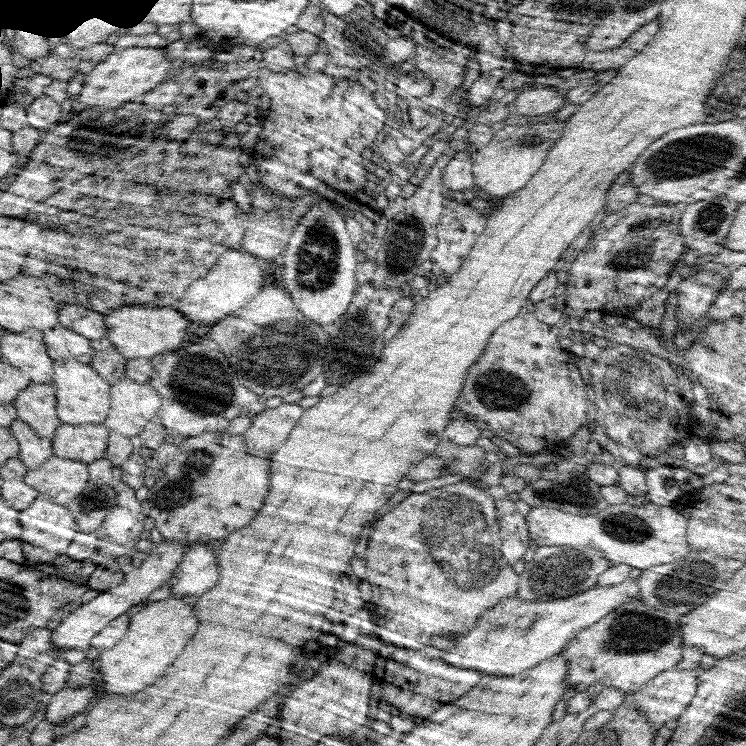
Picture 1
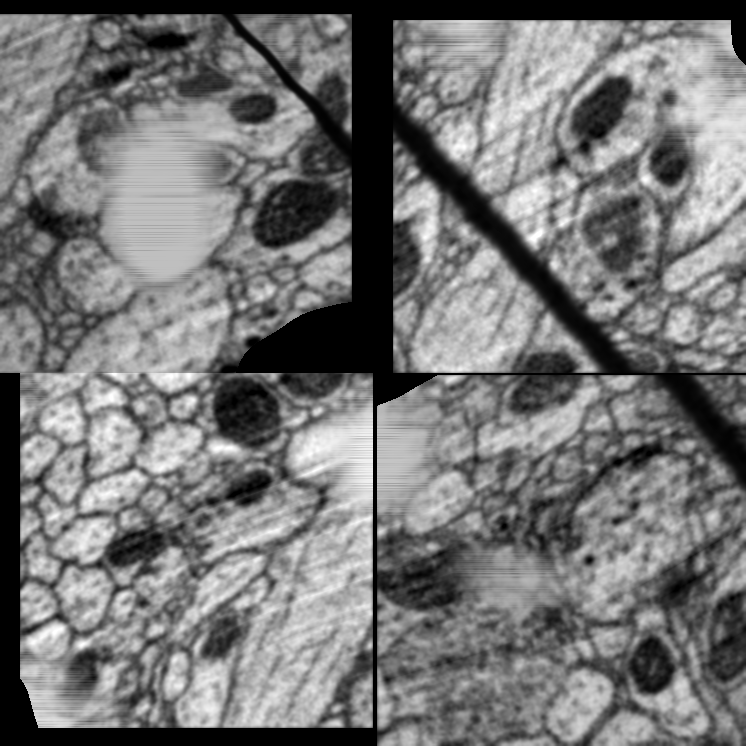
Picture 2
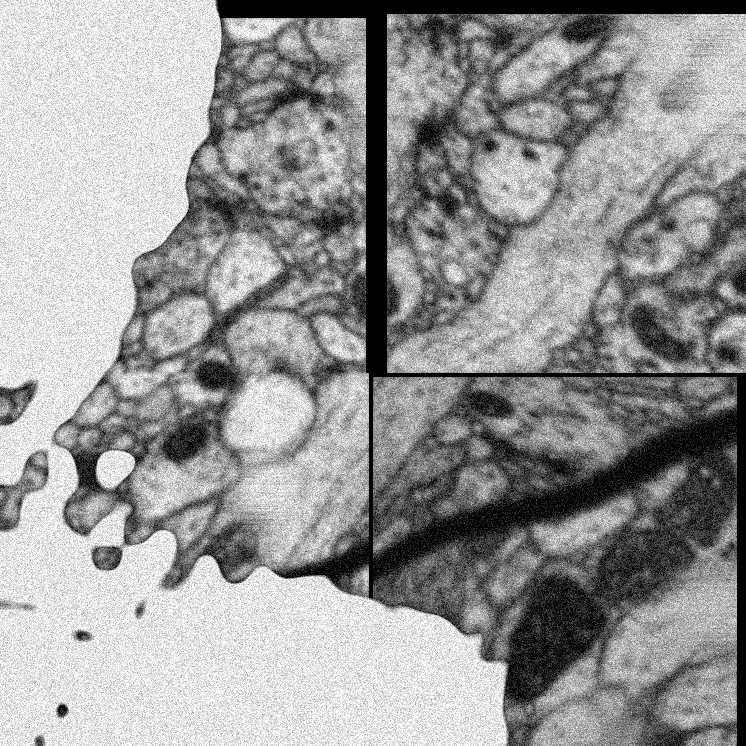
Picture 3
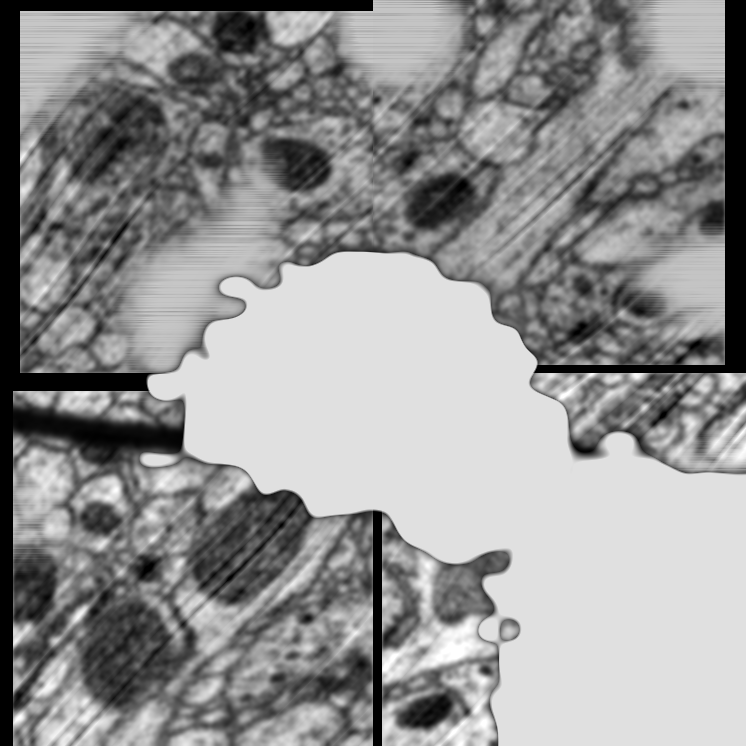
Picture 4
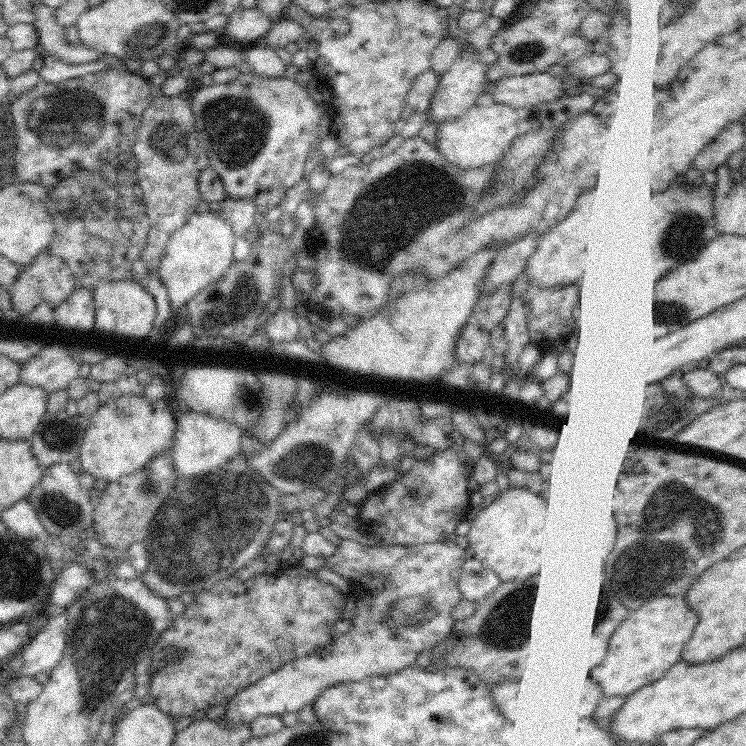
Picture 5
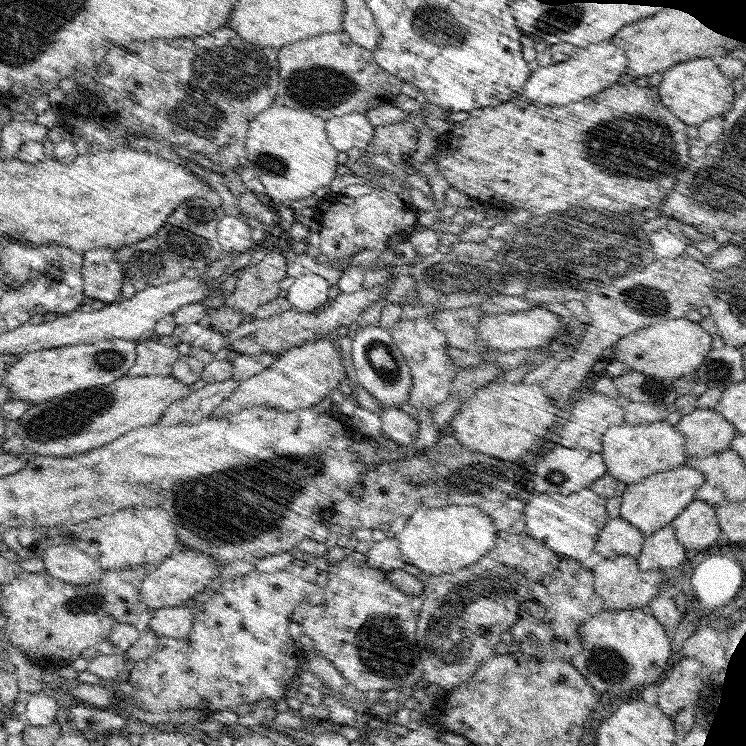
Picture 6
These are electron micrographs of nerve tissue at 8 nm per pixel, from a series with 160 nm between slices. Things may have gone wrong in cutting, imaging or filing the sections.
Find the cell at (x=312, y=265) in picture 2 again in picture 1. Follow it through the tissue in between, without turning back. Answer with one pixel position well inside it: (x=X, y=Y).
(x=665, y=698)

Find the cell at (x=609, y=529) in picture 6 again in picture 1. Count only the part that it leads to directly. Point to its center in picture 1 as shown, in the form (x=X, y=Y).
(x=87, y=322)

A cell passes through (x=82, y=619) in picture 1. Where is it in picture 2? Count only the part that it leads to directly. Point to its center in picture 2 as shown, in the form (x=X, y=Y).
(x=228, y=578)

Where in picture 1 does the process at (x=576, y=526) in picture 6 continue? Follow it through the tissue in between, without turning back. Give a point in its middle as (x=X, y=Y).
(x=136, y=331)

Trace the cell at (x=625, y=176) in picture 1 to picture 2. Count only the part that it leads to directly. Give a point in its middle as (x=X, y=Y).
(x=569, y=188)

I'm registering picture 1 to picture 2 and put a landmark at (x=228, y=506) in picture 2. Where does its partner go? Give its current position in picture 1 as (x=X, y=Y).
(x=175, y=476)

